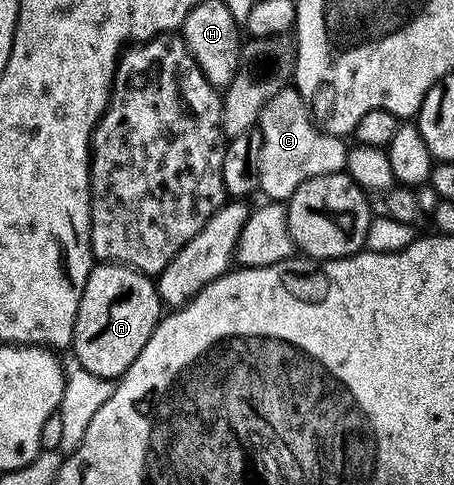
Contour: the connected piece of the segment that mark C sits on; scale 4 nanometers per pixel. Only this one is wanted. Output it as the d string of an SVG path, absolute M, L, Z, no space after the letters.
M293 85L282 88L258 118L262 135L260 149L260 191L270 201L285 201L300 184L312 177L336 175L346 170L347 144L339 136L321 131L310 117L310 108Z

